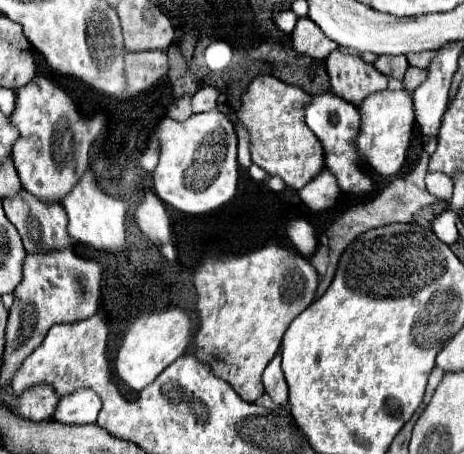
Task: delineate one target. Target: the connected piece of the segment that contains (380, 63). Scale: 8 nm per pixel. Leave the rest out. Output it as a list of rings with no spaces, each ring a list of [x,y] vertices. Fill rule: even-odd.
[[[393,55],[393,57],[377,57],[373,67],[387,77],[401,79],[405,75],[405,69],[409,67],[409,63],[407,63],[405,55]]]

